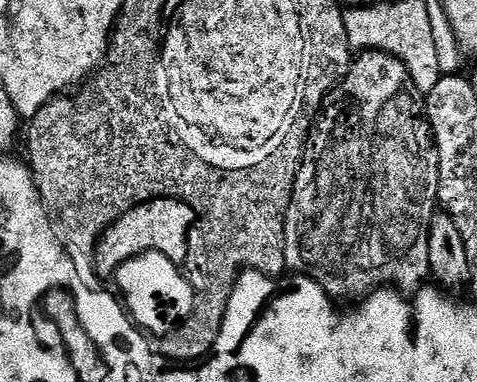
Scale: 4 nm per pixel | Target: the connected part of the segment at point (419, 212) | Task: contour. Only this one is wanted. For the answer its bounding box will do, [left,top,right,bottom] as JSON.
[292,51,441,301]

